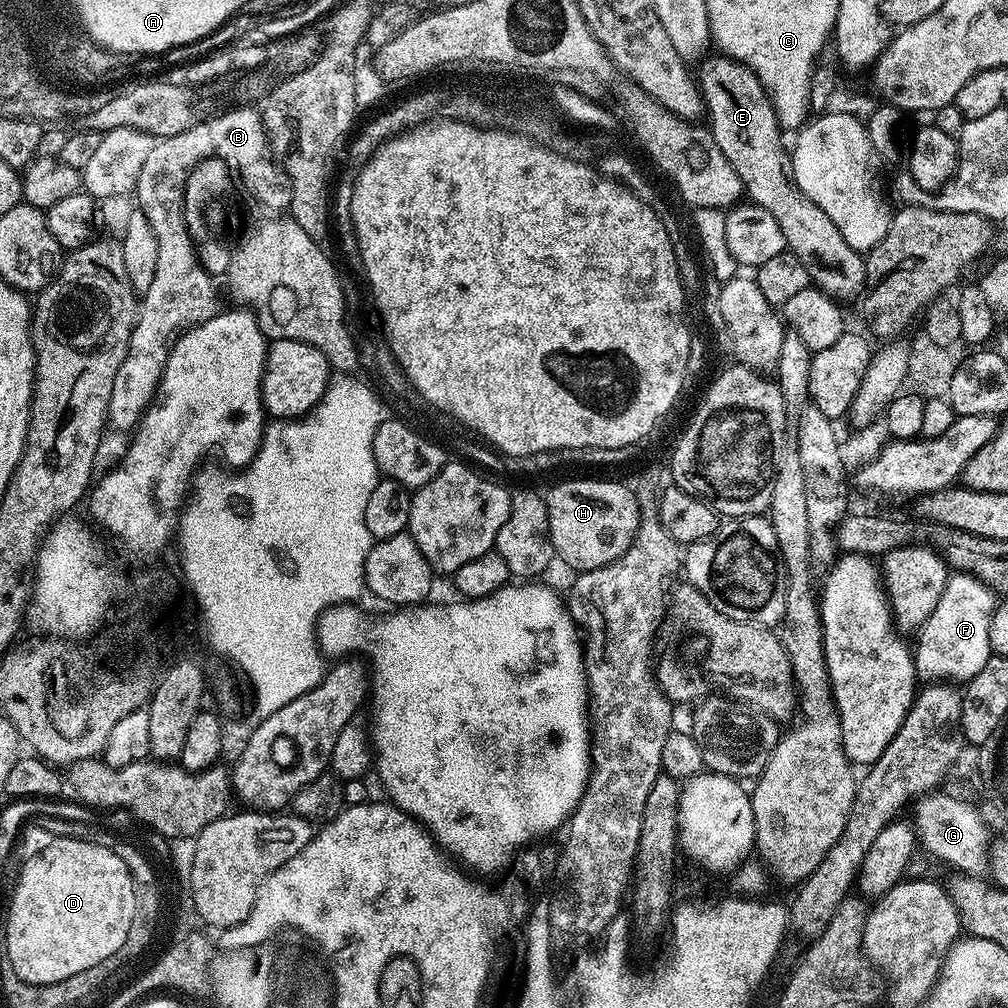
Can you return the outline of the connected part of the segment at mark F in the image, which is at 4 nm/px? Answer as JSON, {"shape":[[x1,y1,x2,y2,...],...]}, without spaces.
{"shape":[[971,574,949,575,946,586,942,590,942,598,938,598,938,606,934,606,934,614,926,618,926,622,918,629,920,636,914,640,914,659,916,674,924,682,967,682,986,666,986,662,994,655,990,646,990,622,996,610,997,597,991,588,979,577]]}

